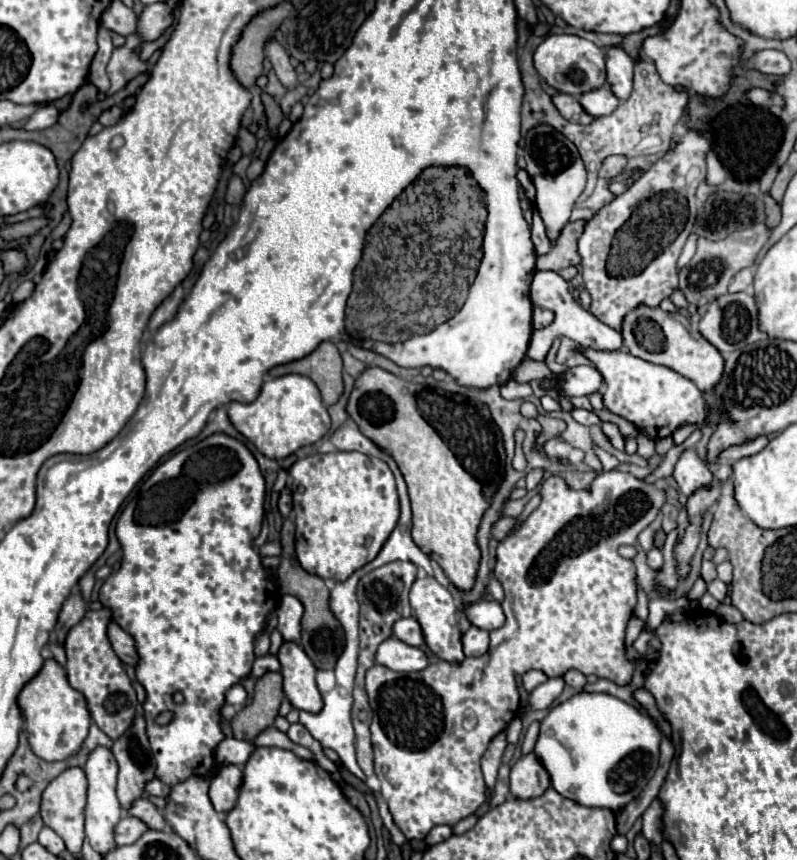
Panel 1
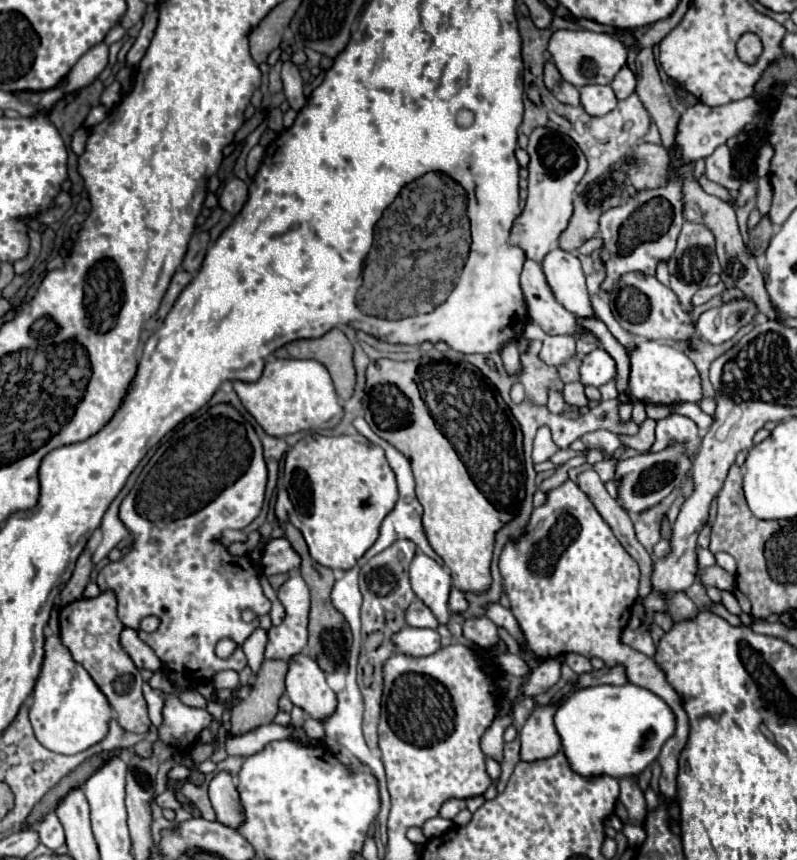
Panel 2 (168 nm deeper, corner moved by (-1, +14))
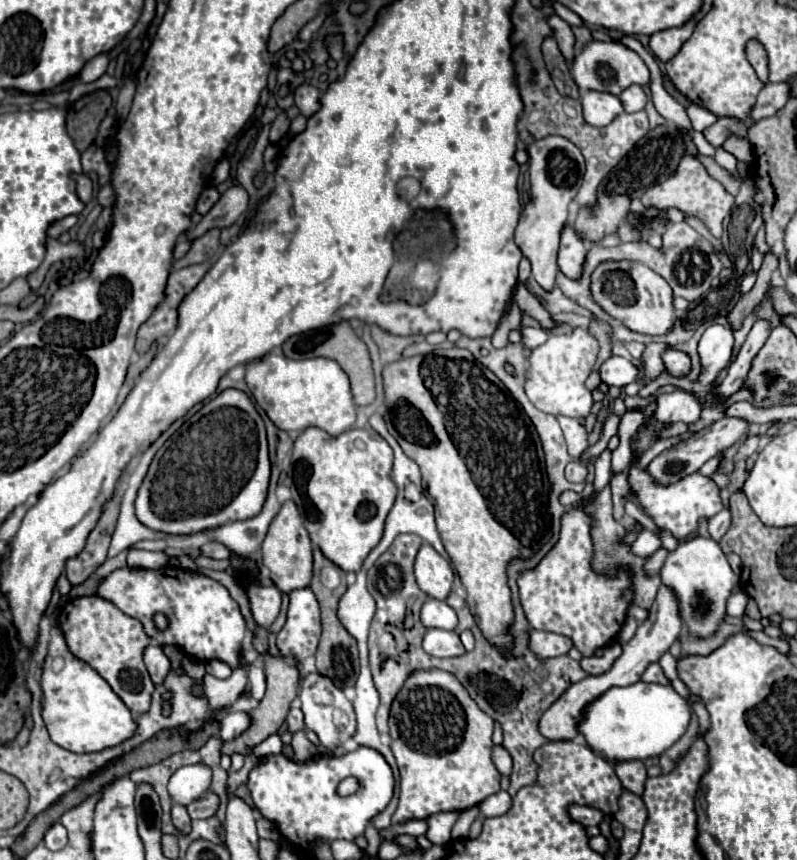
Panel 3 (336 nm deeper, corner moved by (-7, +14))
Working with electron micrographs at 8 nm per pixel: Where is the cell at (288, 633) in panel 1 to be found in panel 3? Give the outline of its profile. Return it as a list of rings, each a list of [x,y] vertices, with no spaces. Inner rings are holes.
[[[309,587],[289,593],[289,611],[277,635],[277,647],[285,657],[297,657],[306,673],[315,671],[315,651],[321,637],[319,603]]]

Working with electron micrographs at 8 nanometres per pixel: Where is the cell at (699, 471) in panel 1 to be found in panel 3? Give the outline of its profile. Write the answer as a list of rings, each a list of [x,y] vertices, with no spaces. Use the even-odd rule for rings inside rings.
[[[671,391],[671,393],[659,393],[657,395],[657,411],[655,411],[655,417],[657,417],[657,423],[677,423],[677,421],[683,421],[683,423],[695,423],[701,415],[701,405],[695,401],[695,397],[687,391]]]

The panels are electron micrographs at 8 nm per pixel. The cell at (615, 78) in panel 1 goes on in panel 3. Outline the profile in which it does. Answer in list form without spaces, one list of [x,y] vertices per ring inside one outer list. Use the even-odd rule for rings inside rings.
[[[631,85],[629,89],[625,89],[619,95],[619,99],[621,99],[627,113],[637,113],[637,111],[645,109],[645,103],[647,103],[647,97],[639,85]]]

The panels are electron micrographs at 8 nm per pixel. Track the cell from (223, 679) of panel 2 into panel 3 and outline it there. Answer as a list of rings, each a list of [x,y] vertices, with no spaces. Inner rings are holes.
[[[211,659],[211,661],[205,661],[205,671],[219,677],[219,679],[227,679],[231,675],[231,667],[223,661],[217,661],[217,659]]]

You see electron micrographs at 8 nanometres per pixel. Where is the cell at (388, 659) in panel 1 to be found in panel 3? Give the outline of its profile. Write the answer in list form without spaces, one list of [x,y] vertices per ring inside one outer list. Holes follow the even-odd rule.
[[[429,629],[423,637],[423,649],[433,657],[459,657],[465,647],[455,631]]]

